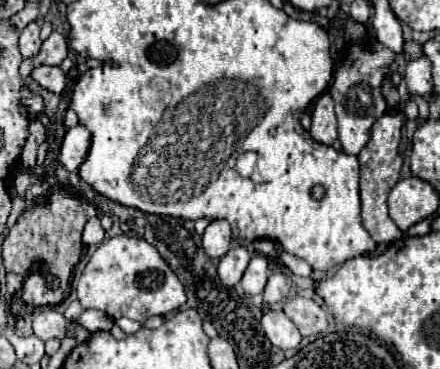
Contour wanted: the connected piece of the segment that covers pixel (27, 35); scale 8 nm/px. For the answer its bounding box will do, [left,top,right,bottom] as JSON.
[20,23,42,59]

